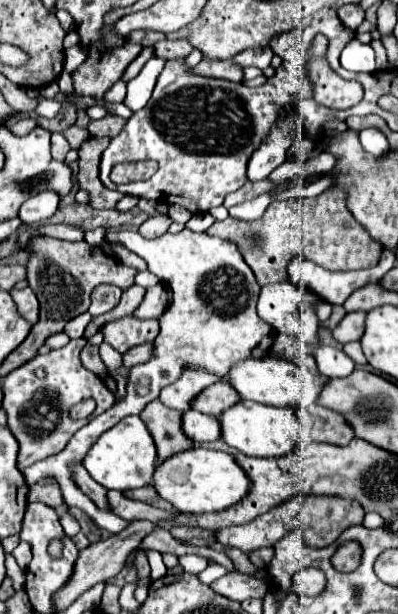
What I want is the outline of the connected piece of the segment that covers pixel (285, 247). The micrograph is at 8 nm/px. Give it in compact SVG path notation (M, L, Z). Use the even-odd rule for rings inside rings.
M330 187L318 197L272 203L266 213L254 221L240 221L234 217L216 221L206 233L236 243L260 285L286 281L286 267L292 255L304 255L328 271L374 267L380 259L382 245L364 231L352 213L348 213L344 197L340 187Z

